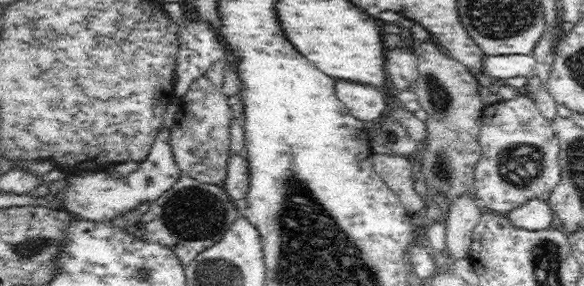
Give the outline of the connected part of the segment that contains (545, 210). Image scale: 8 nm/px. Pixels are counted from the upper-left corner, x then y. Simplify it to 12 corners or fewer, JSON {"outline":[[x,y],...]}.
{"outline":[[534,199],[506,216],[514,227],[552,227],[548,201]]}

